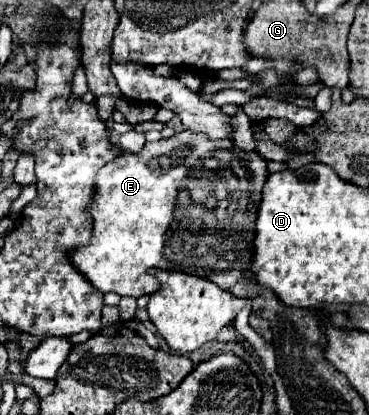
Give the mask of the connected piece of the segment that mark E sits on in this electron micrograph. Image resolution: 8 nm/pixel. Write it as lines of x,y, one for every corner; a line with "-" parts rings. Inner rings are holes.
181,131
169,139
145,143
139,153
121,155
95,175
95,191
89,203
93,233
85,247
69,251
69,261
103,295
151,295
157,289
149,273
153,267
191,273
217,283
221,289
231,289
241,275
255,281
249,271
253,257
253,223
265,179
265,161
257,153
247,157
247,153
229,139
211,143
205,135

